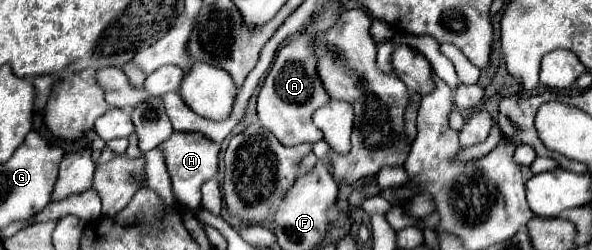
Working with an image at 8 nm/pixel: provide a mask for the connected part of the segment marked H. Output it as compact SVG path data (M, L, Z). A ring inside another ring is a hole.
M174 131L158 149L164 151L166 167L168 167L170 179L172 179L172 191L174 191L174 197L178 199L178 203L184 207L190 207L190 209L198 209L200 207L200 187L208 179L212 179L218 171L220 145L210 141L202 133L178 133L178 131Z

